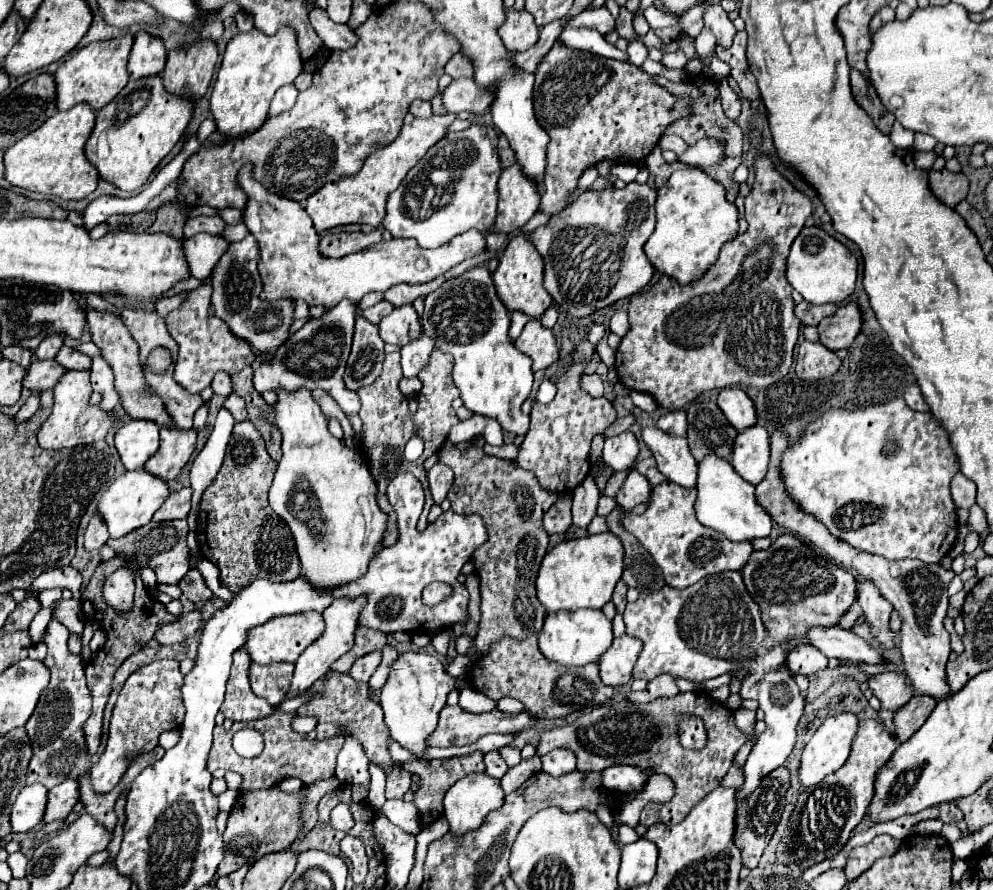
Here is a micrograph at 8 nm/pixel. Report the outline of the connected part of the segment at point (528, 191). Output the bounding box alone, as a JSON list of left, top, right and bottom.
[496,164,540,234]

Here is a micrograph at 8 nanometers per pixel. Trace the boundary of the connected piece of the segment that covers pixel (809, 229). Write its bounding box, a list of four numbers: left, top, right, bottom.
[786,226,858,304]

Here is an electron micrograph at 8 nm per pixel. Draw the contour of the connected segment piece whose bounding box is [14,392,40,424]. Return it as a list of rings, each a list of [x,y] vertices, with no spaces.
[[[34,392],[34,394],[24,402],[24,406],[18,410],[18,414],[14,416],[16,424],[26,422],[26,420],[28,420],[36,410],[38,410],[38,406],[40,406],[40,396],[38,396],[38,392]]]

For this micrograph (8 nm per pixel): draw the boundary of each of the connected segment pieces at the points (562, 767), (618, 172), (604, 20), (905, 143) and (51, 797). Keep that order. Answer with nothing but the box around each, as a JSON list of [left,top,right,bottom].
[[542,748,576,776],[609,164,639,184],[564,6,616,34],[890,122,914,148],[44,778,80,822]]

